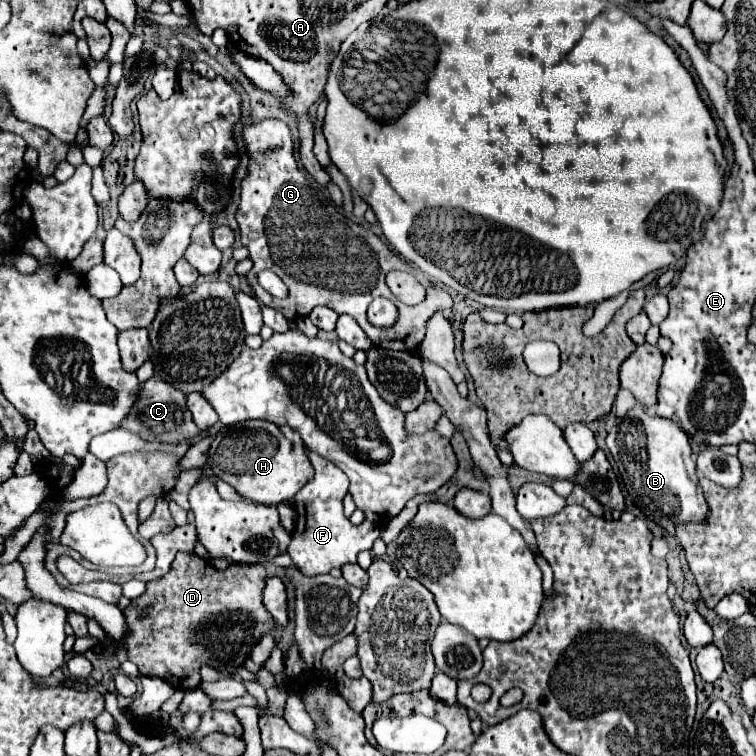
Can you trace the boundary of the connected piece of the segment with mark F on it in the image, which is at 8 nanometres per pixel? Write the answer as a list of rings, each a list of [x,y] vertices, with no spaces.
[[[312,451],[308,453],[308,457],[314,467],[314,479],[306,487],[302,487],[294,497],[294,507],[298,511],[298,523],[294,527],[292,541],[286,553],[292,557],[300,573],[320,575],[320,573],[330,573],[330,569],[334,567],[356,563],[356,557],[360,551],[372,549],[372,543],[380,537],[380,528],[367,520],[364,520],[359,527],[352,525],[342,513],[342,499],[348,491],[346,473],[338,469],[334,463],[326,461],[324,457]]]

